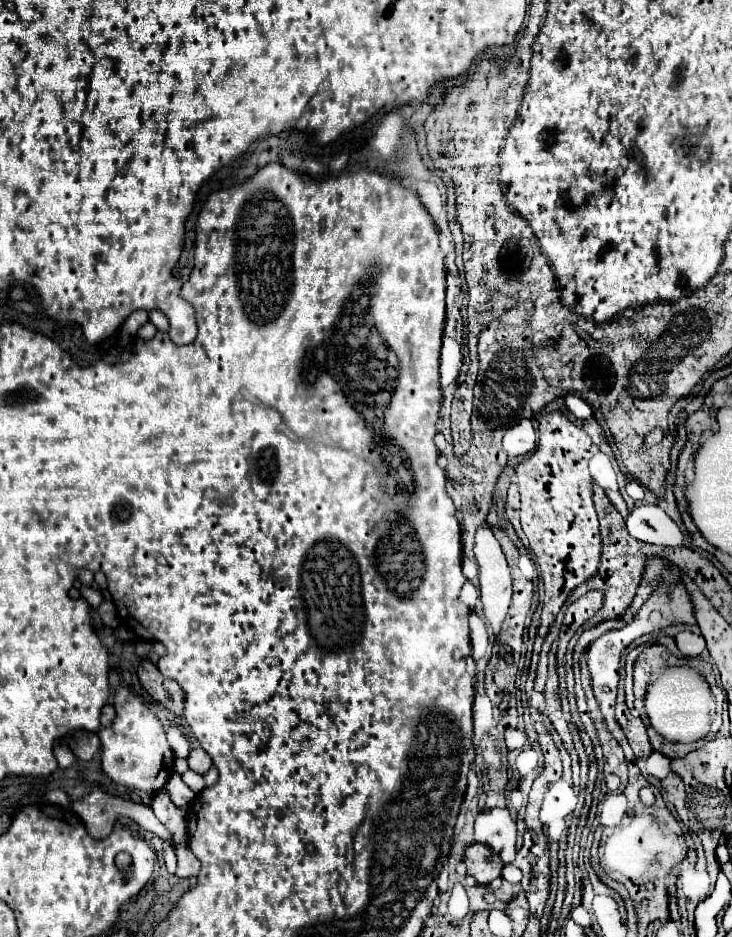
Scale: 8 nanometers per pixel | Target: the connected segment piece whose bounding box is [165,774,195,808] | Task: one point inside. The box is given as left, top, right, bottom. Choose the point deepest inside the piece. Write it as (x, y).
(182, 796)

